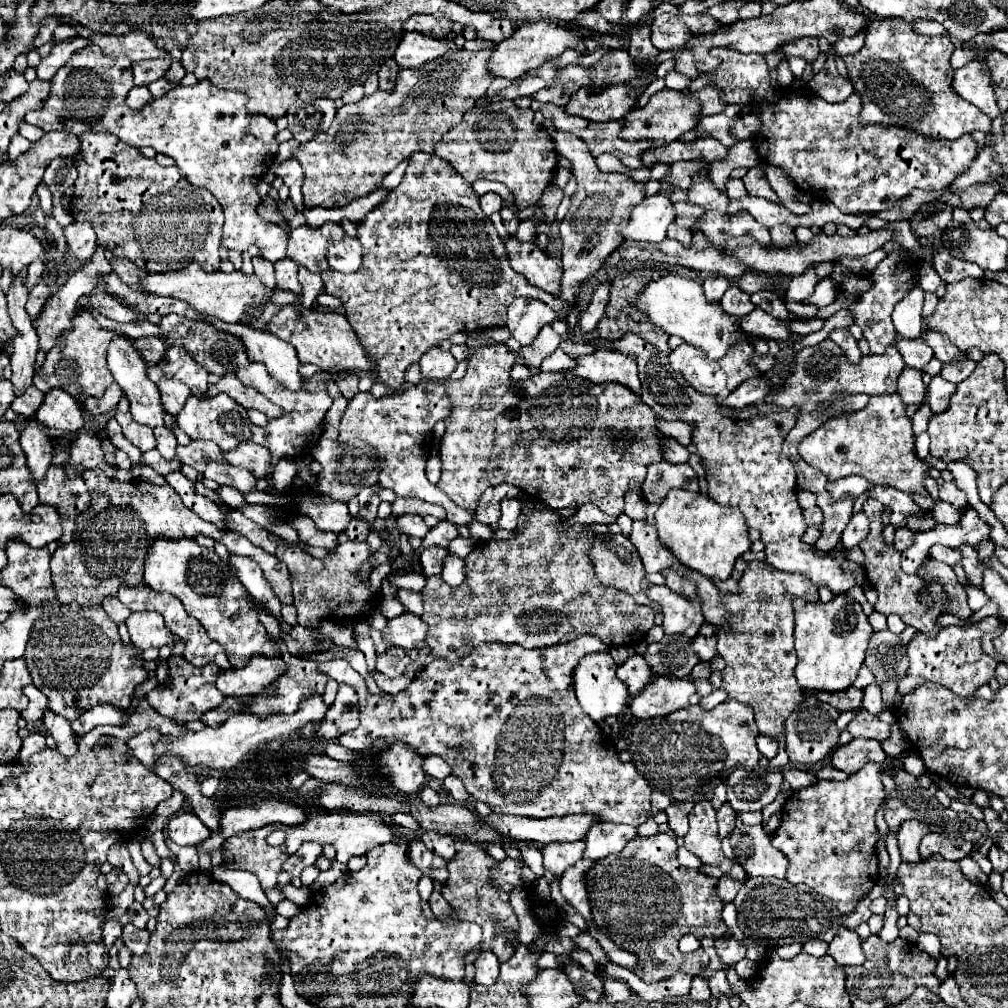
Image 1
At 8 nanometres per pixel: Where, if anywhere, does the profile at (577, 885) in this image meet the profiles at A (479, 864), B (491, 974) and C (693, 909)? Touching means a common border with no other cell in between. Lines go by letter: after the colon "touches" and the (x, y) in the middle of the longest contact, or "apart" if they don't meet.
A: apart
B: apart
C: touches (586, 889)

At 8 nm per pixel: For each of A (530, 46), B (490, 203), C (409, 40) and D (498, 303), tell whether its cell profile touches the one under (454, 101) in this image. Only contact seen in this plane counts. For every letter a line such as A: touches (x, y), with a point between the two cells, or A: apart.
A: touches (490, 60)
B: apart
C: touches (429, 60)
D: touches (421, 151)

